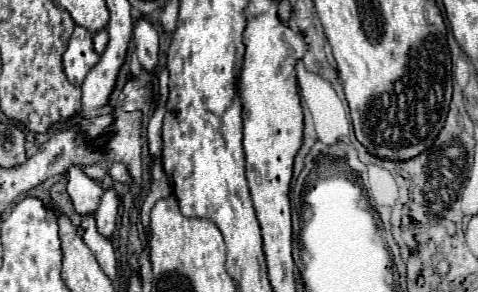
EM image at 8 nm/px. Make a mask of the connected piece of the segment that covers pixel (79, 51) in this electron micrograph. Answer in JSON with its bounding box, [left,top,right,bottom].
[64,27,100,85]

